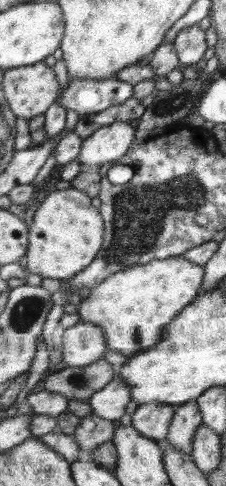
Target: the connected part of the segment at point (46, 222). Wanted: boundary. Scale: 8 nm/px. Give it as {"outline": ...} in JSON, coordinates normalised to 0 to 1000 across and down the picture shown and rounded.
{"outline":[[[323,385],[248,391],[190,412],[133,463],[133,506],[115,521],[124,556],[186,572],[319,574],[442,523],[434,514],[460,486],[451,444],[398,420],[389,399]]]}

